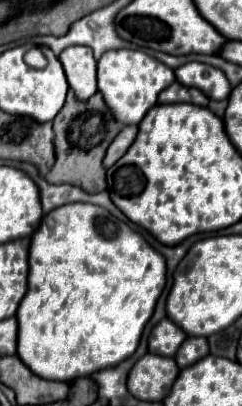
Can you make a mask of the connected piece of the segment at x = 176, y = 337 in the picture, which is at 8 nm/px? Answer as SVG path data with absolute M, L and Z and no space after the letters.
M163 319L155 325L155 329L149 335L149 353L163 355L163 357L175 357L181 343L187 339L185 331L177 327L171 319Z

